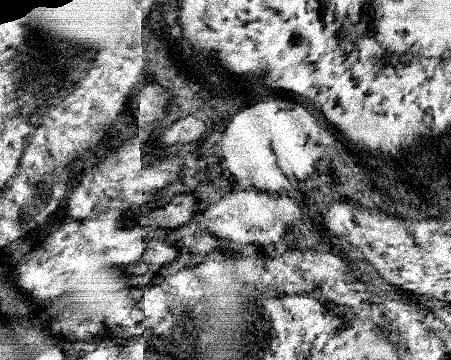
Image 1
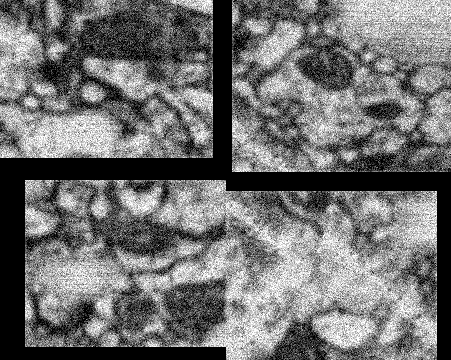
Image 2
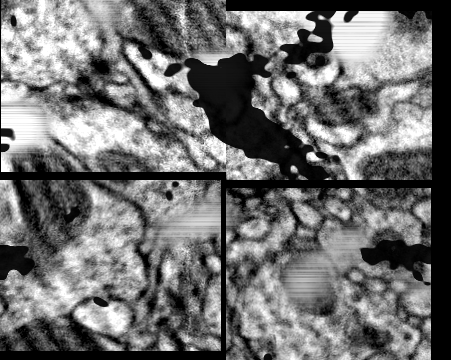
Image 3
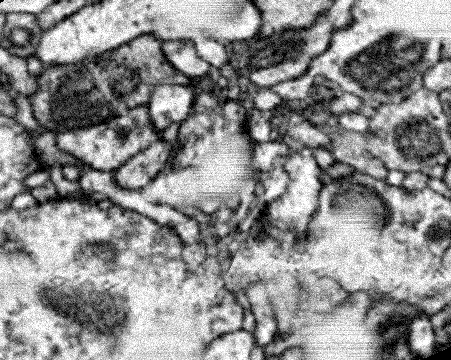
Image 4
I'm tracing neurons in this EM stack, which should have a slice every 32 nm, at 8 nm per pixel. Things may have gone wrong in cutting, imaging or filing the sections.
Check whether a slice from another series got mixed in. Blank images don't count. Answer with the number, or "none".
1

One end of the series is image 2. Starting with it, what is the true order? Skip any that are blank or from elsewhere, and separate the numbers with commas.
2, 4, 3

